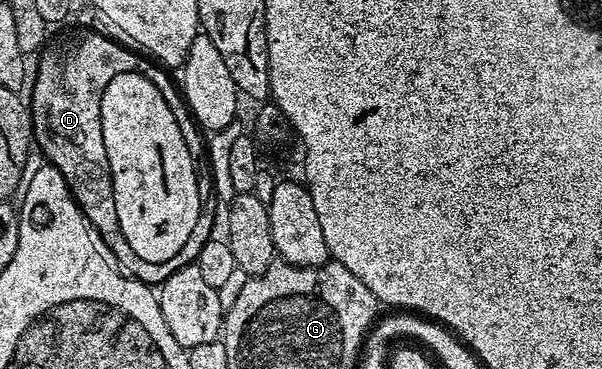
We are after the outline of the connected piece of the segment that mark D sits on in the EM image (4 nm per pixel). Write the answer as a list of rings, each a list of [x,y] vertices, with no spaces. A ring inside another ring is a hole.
[[[90,31],[85,36],[67,53],[50,47],[41,50],[39,73],[28,93],[32,141],[43,158],[50,160],[60,175],[64,175],[64,183],[68,183],[70,189],[106,189],[106,185],[102,185],[102,177],[108,181],[109,173],[99,133],[98,103],[104,99],[108,83],[121,73],[143,73],[148,79],[159,82],[166,93],[171,92],[172,83],[164,80],[166,71],[149,56],[139,55],[133,48],[125,49],[125,44],[104,34]],[[66,161],[78,161],[78,165],[66,165]],[[86,161],[90,161],[90,165],[86,165]],[[66,169],[70,169],[70,173],[78,169],[78,177],[70,177]]]

